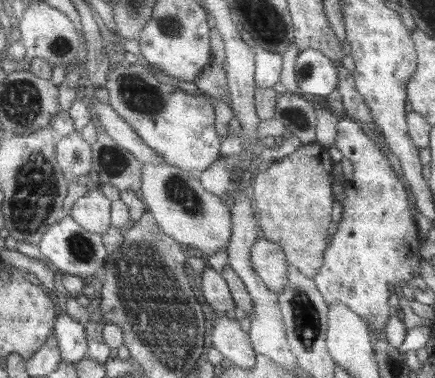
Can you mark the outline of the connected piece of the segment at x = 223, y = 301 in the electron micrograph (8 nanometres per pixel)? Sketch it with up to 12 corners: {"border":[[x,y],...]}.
{"border":[[208,266],[203,299],[217,313],[235,307],[222,272]]}

